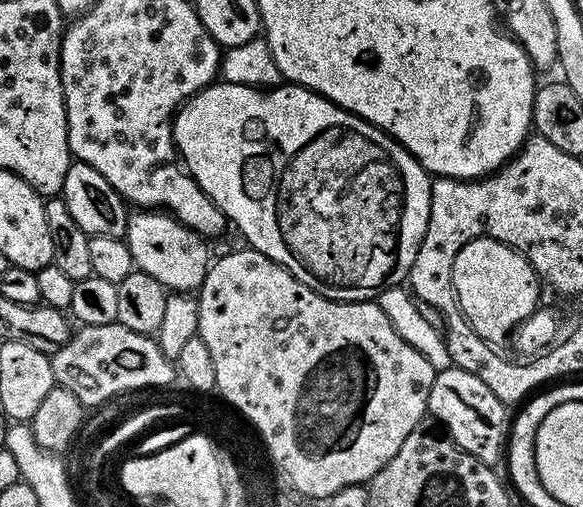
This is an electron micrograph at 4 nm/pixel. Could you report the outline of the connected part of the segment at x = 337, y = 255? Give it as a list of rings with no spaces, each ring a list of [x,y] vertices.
[[[213,82],[196,92],[180,105],[172,120],[172,137],[183,167],[198,182],[198,186],[224,211],[225,221],[230,222],[245,236],[247,247],[257,248],[266,258],[281,264],[298,282],[310,286],[327,300],[372,300],[385,286],[400,286],[408,279],[410,266],[414,266],[414,254],[426,234],[426,222],[430,218],[430,174],[415,158],[387,132],[368,124],[360,116],[339,108],[317,92],[291,82],[267,90],[251,88],[245,84]]]

